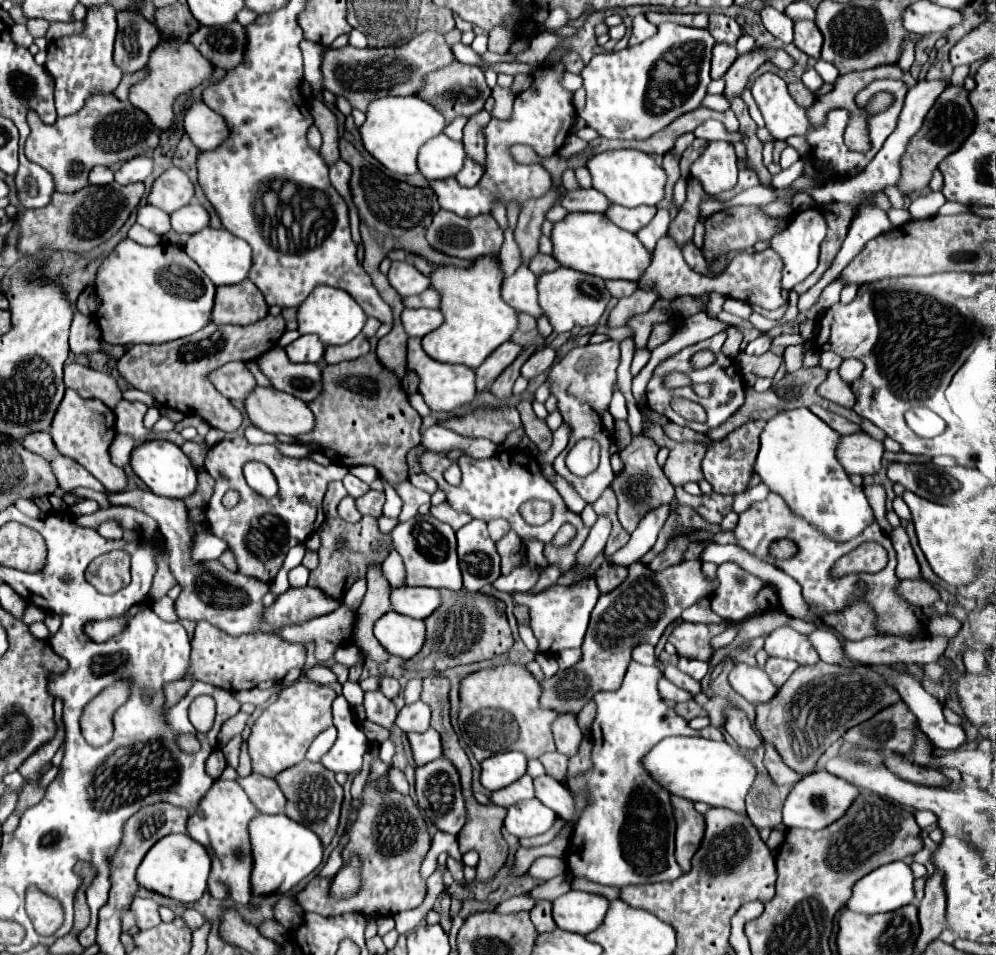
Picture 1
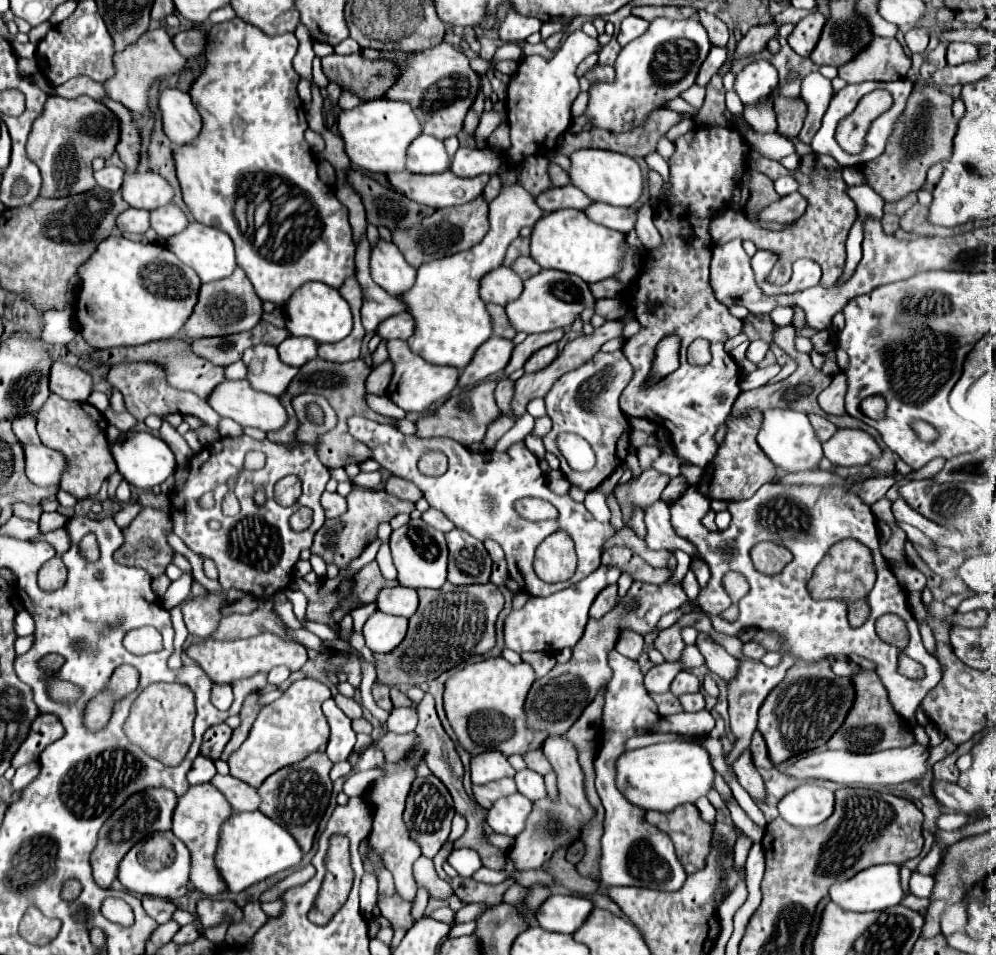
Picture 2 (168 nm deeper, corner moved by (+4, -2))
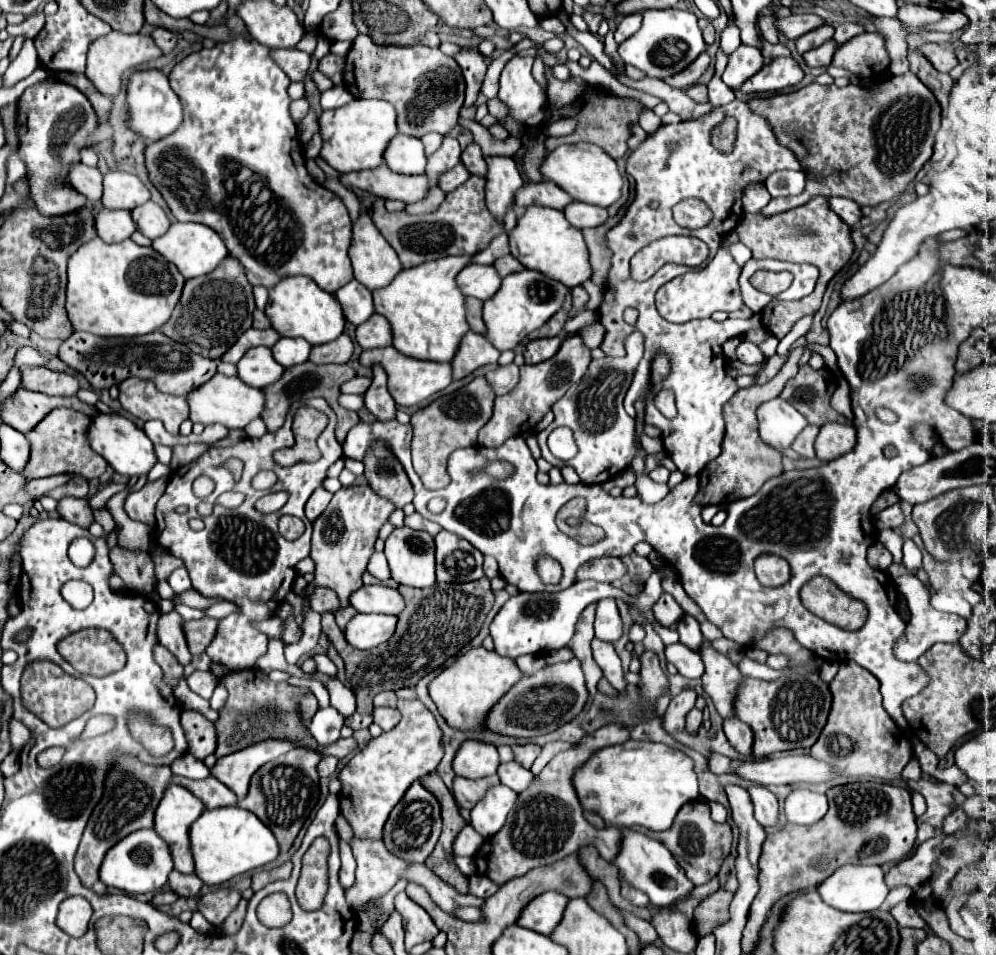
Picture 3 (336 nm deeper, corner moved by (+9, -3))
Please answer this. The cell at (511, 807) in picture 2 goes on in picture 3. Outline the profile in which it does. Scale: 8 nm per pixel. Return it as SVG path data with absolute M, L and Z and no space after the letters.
M504 785L490 787L488 795L484 795L484 799L480 799L470 813L472 827L484 837L496 835L504 827L508 813L516 805L516 799L518 795Z

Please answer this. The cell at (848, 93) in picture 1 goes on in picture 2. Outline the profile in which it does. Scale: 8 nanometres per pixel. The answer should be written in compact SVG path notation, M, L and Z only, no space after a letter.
M875 36L869 46L853 58L853 62L847 62L845 66L839 66L839 78L845 82L865 82L865 80L879 80L879 82L893 82L903 80L907 70L911 68L911 58L903 52L903 46L897 42L897 38L879 38Z

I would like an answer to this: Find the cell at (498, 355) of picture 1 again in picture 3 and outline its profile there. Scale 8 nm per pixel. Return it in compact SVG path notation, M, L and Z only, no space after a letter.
M468 331L468 335L464 335L464 343L460 343L460 351L456 353L456 359L452 359L452 377L464 379L466 375L470 375L472 371L484 367L484 365L492 365L498 363L500 351L480 333Z

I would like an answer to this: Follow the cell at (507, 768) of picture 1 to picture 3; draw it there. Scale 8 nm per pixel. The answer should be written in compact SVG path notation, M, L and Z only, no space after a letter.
M464 741L454 757L456 775L466 779L480 779L494 775L498 765L500 761L496 747L478 741Z

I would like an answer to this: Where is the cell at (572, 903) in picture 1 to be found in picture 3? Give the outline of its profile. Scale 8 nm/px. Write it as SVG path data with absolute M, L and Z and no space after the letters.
M554 891L544 893L532 899L532 903L522 911L518 925L544 935L552 935L552 931L558 927L558 923L564 917L568 901L570 899L560 893L554 893Z

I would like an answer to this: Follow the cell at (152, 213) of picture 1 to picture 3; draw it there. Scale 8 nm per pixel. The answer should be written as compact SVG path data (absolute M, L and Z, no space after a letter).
M100 209L96 213L96 231L106 243L120 243L136 231L136 223L132 221L130 211Z

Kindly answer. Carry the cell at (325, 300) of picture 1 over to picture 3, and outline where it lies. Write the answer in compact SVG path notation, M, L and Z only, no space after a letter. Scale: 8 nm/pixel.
M300 275L282 279L270 291L270 299L268 299L264 313L270 317L272 327L282 337L304 337L310 345L322 345L322 343L330 343L330 341L338 339L346 325L342 307L336 301L336 297L332 293L326 293L320 287L316 287L316 283L312 283L312 279L300 277Z

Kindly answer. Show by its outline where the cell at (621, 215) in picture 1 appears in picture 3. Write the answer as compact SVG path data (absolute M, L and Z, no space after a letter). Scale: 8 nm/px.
M574 201L564 209L566 219L570 219L570 223L578 229L586 229L586 227L598 227L604 225L608 221L608 211L604 207L598 205L588 205L588 203L580 203Z

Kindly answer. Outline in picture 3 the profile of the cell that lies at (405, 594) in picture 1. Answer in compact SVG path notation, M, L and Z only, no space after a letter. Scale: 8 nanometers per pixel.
M364 585L352 593L352 607L358 613L400 615L404 609L404 597L398 589L386 585Z

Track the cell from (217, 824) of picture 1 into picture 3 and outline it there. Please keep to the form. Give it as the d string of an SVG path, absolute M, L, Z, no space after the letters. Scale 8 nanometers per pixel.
M170 783L168 791L164 791L164 799L160 801L160 807L156 809L156 833L170 845L172 857L174 857L174 869L178 869L180 873L194 873L194 857L192 857L192 843L190 843L190 827L192 823L204 813L204 803L202 799L198 799L192 791L188 791L182 785Z

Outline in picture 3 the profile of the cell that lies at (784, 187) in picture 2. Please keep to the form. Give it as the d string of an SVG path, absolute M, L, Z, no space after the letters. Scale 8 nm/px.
M776 171L766 179L766 189L772 197L786 197L786 195L800 195L806 187L804 171Z

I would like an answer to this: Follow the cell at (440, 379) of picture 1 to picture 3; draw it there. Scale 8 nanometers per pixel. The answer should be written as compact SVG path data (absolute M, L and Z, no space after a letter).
M378 347L378 349L366 349L360 355L360 363L362 365L372 365L372 363L380 363L386 373L388 373L388 391L392 395L392 399L396 401L396 405L402 407L412 407L422 403L424 399L428 399L430 395L446 389L452 383L452 365L450 363L434 363L434 361L418 361L412 357L402 355L400 351L396 351L394 347Z

